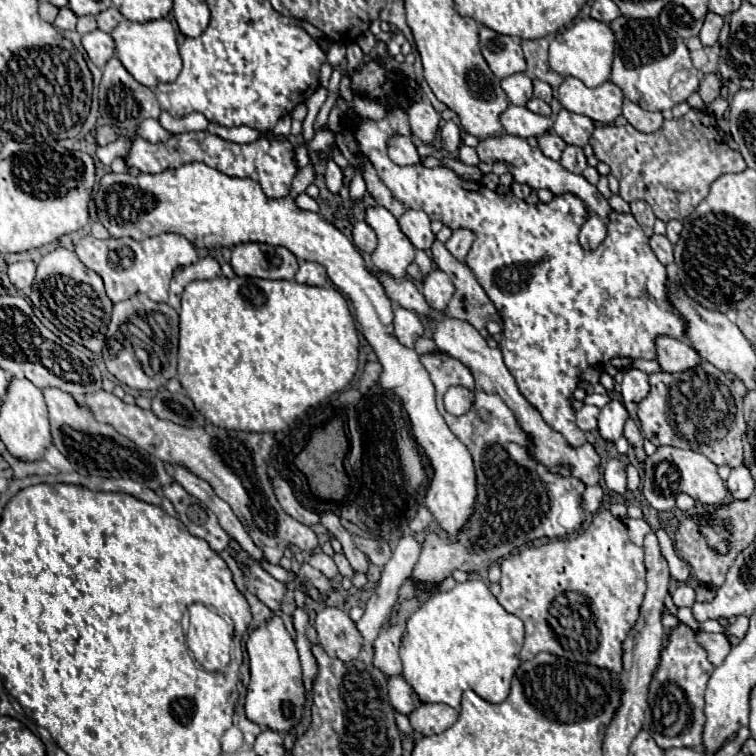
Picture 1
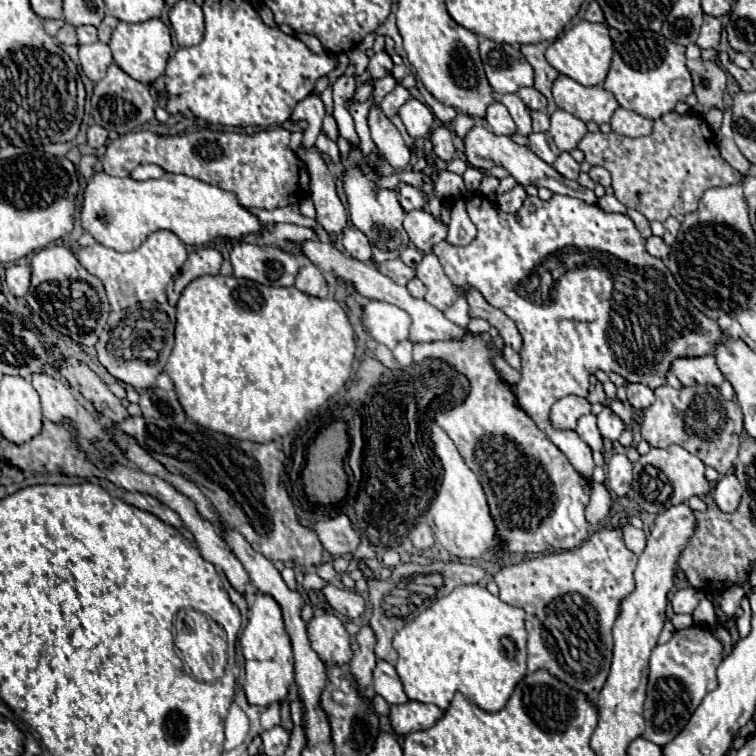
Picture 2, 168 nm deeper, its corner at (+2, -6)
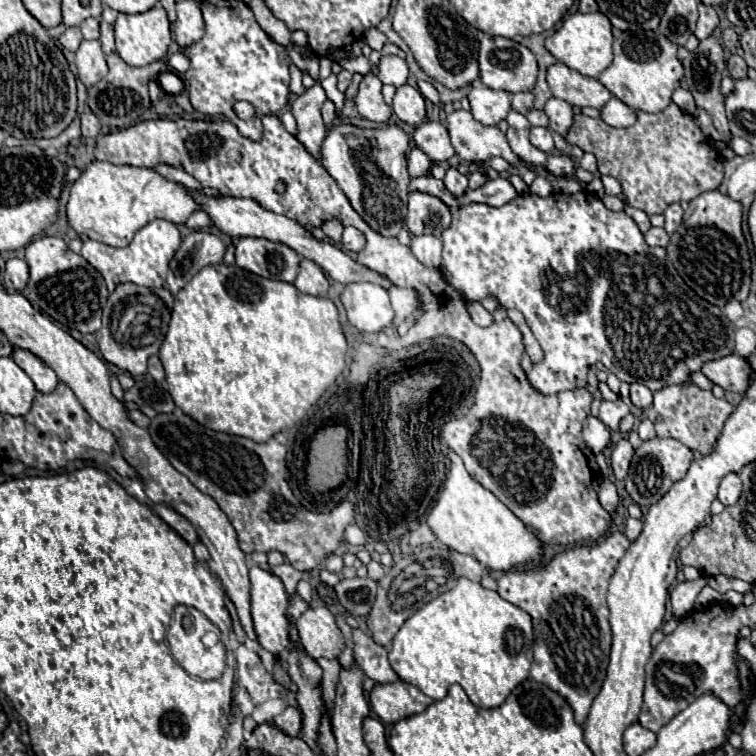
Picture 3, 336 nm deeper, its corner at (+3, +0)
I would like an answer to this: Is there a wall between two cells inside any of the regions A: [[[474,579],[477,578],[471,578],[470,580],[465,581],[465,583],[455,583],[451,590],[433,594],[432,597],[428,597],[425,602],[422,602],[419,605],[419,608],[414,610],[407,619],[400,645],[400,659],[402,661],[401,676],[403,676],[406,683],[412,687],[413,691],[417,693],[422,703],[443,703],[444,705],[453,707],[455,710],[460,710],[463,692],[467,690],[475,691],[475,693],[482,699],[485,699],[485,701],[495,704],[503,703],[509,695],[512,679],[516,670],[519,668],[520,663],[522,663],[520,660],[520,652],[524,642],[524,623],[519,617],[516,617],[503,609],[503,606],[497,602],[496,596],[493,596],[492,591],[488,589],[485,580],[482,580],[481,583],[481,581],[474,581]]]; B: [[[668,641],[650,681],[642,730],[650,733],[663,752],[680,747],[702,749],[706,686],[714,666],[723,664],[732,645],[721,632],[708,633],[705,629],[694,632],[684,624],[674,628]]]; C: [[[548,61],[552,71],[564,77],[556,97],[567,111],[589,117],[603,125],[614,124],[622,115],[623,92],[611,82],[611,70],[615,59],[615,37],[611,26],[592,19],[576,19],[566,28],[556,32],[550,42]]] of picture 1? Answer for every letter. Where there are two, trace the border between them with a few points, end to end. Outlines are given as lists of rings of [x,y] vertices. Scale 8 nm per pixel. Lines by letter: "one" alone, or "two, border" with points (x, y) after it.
A: one
B: two, border (695, 632), (694, 640), (704, 650), (707, 660), (713, 666)
C: two, border (564, 78), (574, 76), (589, 87), (598, 86), (607, 79), (609, 80)

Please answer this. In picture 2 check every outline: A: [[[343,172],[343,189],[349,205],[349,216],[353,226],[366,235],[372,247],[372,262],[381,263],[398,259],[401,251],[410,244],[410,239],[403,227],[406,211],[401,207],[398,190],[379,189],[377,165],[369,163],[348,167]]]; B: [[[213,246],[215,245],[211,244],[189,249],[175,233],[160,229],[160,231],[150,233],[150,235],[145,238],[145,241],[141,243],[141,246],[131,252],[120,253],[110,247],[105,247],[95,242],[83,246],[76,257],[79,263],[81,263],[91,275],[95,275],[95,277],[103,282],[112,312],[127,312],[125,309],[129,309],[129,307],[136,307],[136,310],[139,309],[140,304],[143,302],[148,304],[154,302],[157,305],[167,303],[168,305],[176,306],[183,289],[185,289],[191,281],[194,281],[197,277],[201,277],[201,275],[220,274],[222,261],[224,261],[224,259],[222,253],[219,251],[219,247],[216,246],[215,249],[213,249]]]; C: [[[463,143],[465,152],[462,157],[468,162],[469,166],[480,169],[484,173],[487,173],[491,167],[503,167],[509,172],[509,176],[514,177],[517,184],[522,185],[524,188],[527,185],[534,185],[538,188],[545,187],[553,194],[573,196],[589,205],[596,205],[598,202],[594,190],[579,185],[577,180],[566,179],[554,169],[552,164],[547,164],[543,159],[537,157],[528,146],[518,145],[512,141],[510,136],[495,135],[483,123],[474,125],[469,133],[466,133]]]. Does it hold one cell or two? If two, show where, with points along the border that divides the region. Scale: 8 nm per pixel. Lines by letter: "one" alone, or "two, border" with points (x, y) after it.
A: one
B: two, border (189, 249), (184, 263), (165, 288), (167, 302)
C: one

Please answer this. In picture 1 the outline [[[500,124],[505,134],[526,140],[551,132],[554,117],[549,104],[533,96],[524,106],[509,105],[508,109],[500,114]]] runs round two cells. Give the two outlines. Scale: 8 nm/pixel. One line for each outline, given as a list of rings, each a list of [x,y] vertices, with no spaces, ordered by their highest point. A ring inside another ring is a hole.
[[[535,96],[529,99],[529,101],[527,101],[527,104],[525,104],[524,107],[527,107],[529,111],[537,113],[539,115],[543,115],[546,117],[552,116],[551,107],[549,107],[549,104],[543,101],[543,99],[539,99]]]
[[[512,104],[500,114],[500,124],[505,134],[526,140],[529,137],[539,138],[551,132],[554,117],[539,115],[529,111],[527,107]]]

